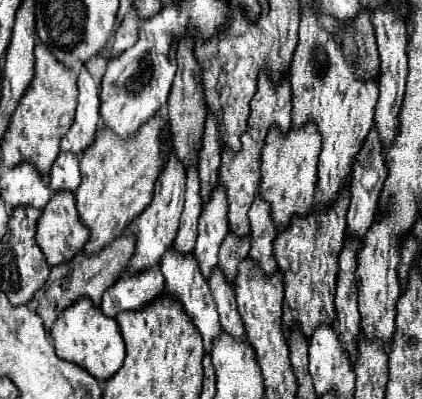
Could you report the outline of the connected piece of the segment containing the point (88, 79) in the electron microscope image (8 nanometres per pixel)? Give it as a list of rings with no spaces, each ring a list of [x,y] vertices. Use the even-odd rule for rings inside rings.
[[[82,70],[78,76],[78,108],[76,118],[68,134],[62,138],[62,150],[80,154],[84,152],[96,138],[98,130],[98,82]]]

